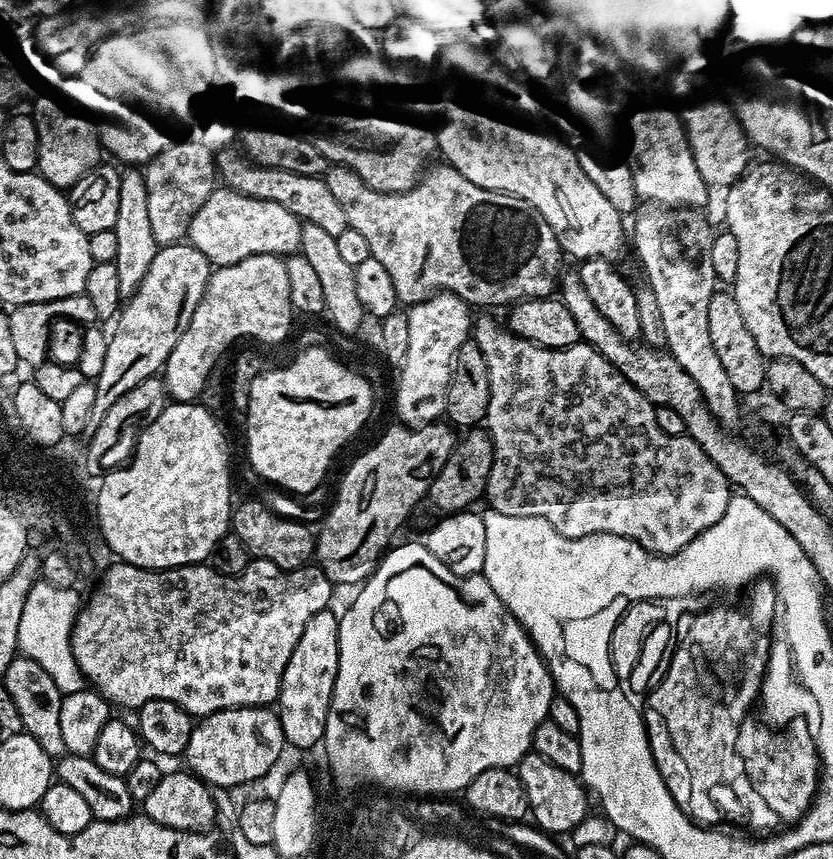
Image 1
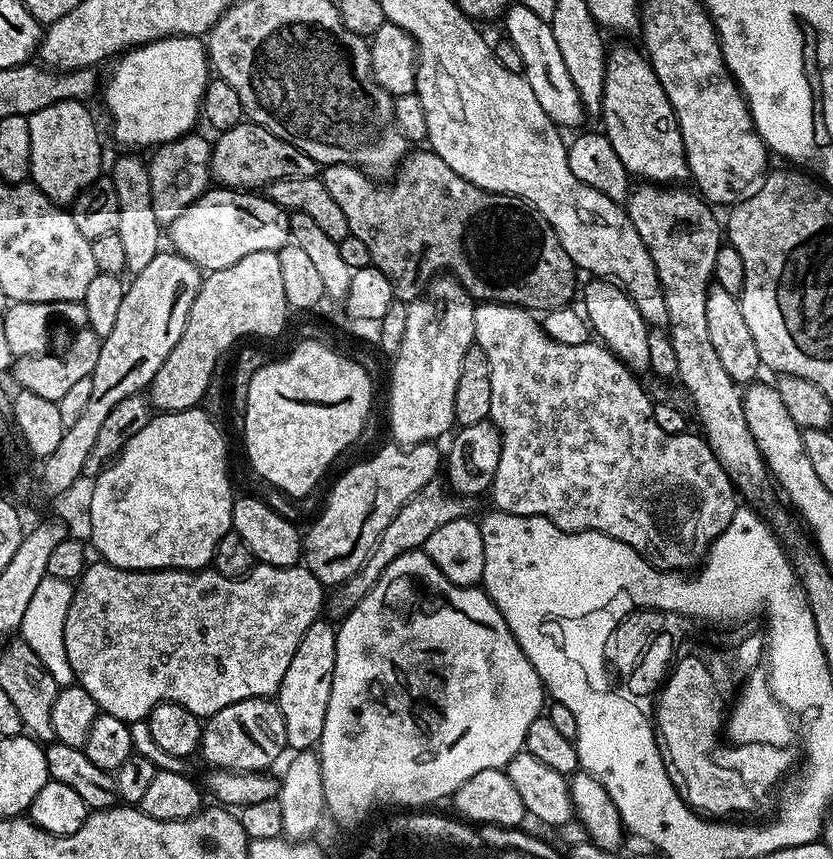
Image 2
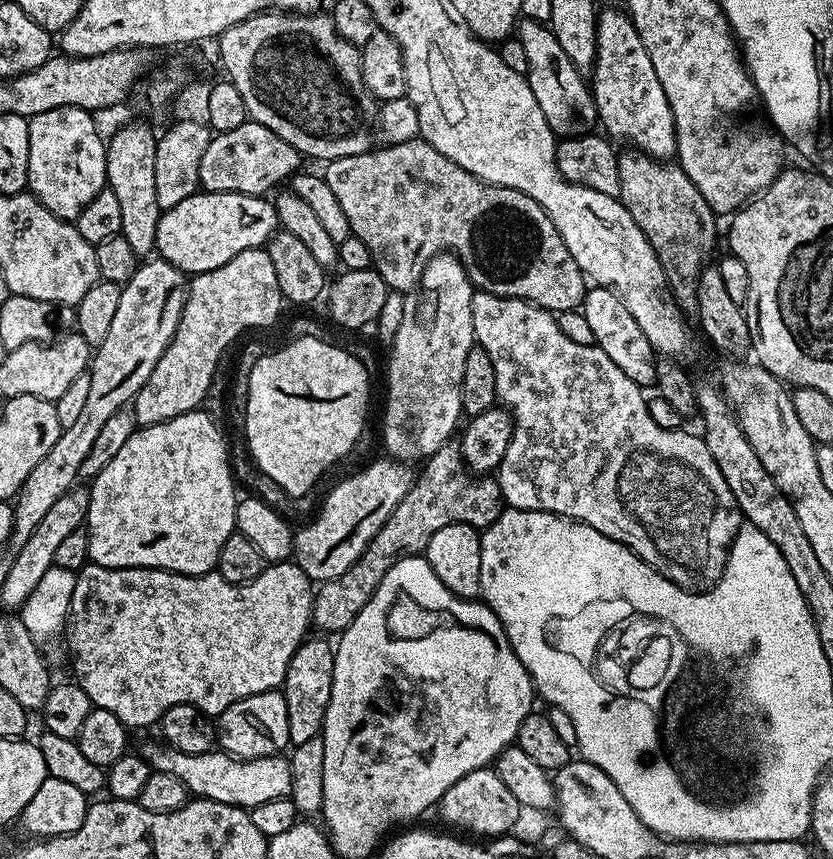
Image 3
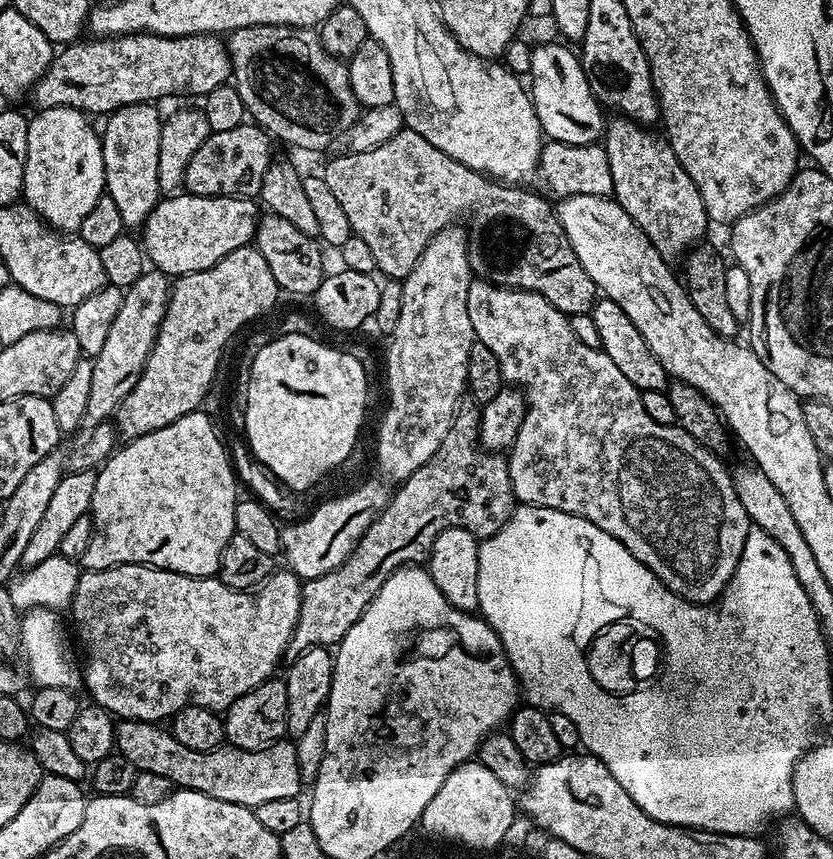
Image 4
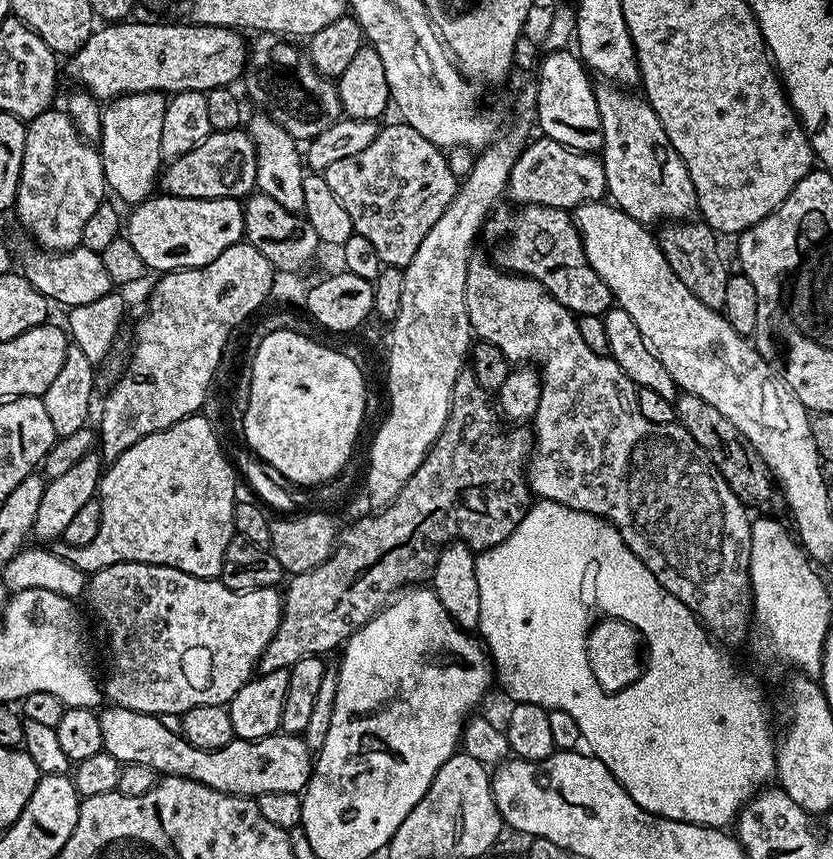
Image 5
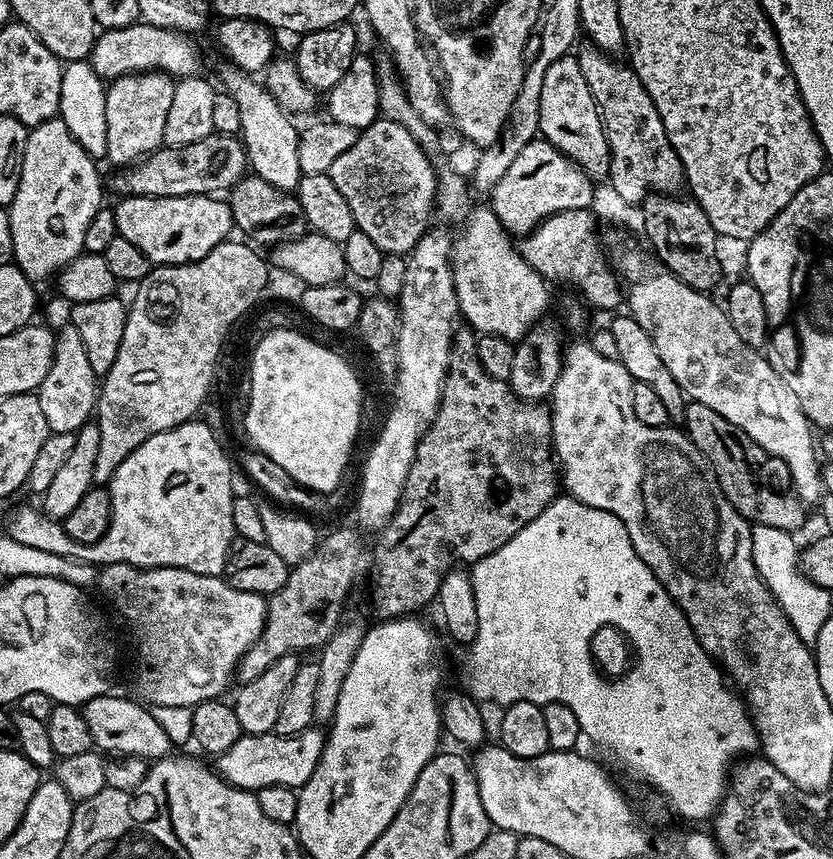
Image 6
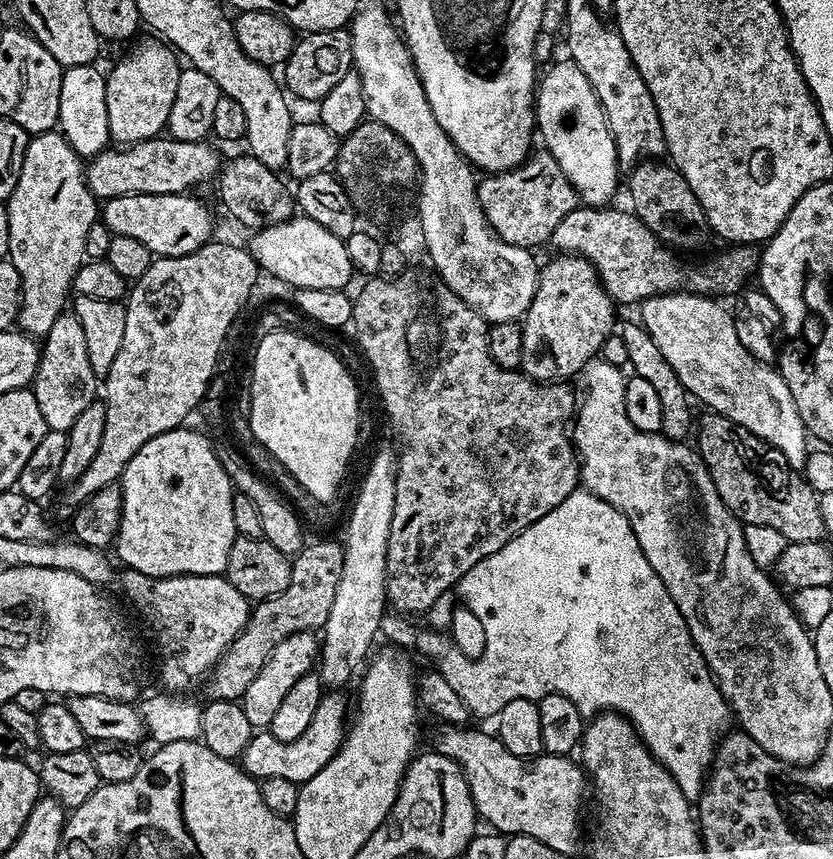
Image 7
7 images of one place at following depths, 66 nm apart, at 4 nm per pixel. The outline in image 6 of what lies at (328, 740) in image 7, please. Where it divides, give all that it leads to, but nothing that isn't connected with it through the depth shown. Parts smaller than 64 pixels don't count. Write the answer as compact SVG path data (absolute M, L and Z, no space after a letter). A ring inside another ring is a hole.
M313 726L297 736L277 736L272 730L261 736L242 734L230 750L215 757L214 767L227 784L244 788L247 792L256 793L266 786L286 786L299 790L304 787L310 774L314 774L324 749L326 736L318 728Z

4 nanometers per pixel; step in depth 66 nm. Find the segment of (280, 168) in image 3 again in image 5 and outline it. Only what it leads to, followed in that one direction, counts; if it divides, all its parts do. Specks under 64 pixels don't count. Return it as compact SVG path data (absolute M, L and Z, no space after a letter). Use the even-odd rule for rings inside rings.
M243 127L225 132L211 132L200 145L177 160L167 161L158 180L161 193L195 200L221 200L227 196L247 198L256 188L258 162L254 142Z

